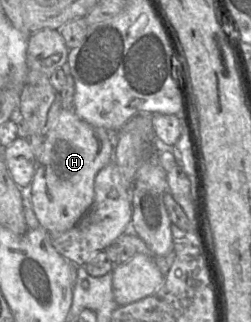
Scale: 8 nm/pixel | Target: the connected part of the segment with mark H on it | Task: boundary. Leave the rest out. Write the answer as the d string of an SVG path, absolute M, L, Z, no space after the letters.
M61 109L43 139L41 155L31 187L32 209L41 228L48 233L71 229L94 201L96 174L113 161L117 131L107 131L80 119L73 110Z

